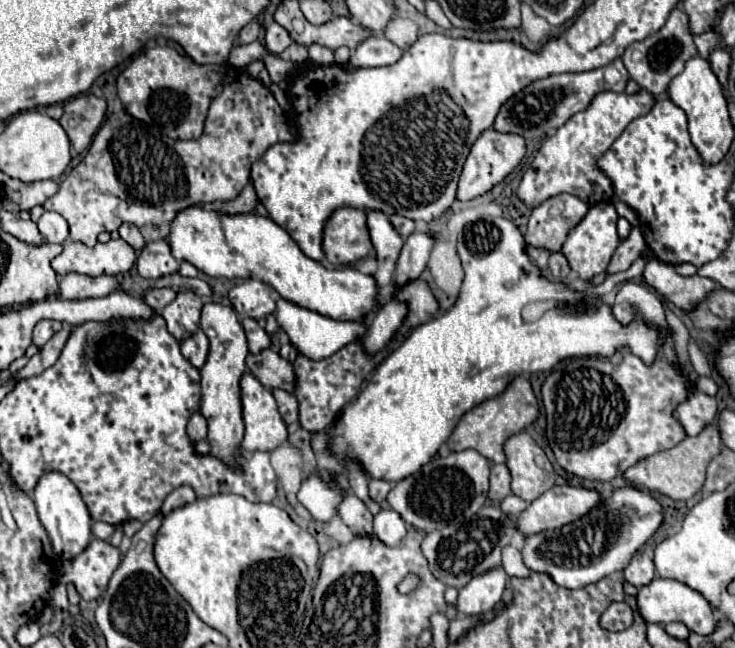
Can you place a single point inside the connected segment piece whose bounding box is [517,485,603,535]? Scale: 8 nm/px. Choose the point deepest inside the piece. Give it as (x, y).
(560, 506)

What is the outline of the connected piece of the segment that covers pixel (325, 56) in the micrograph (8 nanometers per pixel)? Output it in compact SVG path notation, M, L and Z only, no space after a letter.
M311 45L311 47L309 47L309 61L311 61L313 65L319 65L319 67L335 65L333 51L331 51L331 49L323 49L321 45Z

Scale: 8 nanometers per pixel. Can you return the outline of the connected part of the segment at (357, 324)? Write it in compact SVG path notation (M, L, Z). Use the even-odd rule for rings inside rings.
M277 299L277 311L275 311L277 323L281 325L281 329L289 335L291 343L299 349L299 353L307 355L307 357L315 357L315 361L319 361L319 357L329 357L331 353L339 351L343 345L357 341L365 335L367 325L365 321L337 321L331 317L323 317L315 311L303 309L287 299Z

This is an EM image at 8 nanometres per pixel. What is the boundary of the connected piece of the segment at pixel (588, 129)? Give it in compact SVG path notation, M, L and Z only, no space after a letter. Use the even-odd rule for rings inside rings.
M613 91L599 93L585 111L575 113L563 127L557 129L553 137L549 137L541 145L531 167L525 171L517 187L517 197L529 209L535 209L549 197L561 193L573 193L589 207L597 203L613 203L615 201L613 181L599 169L597 161L613 145L613 141L625 131L625 127L637 117L643 117L651 109L651 105L653 105L653 97L647 91L635 95L613 93Z

